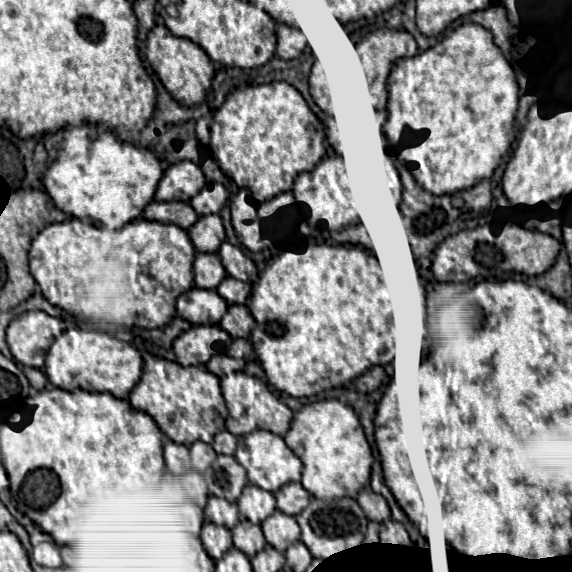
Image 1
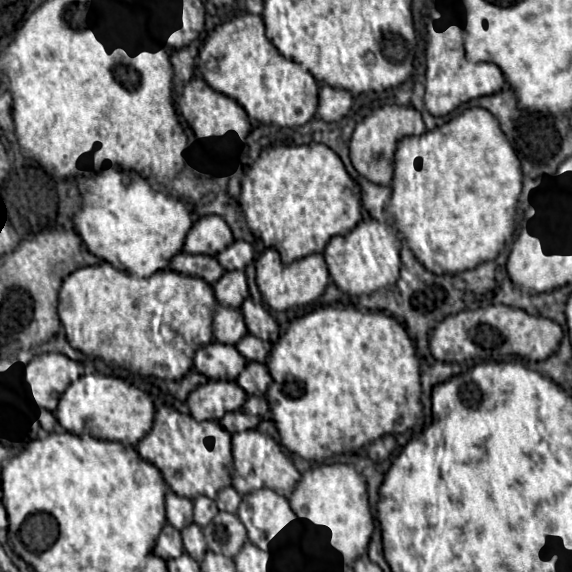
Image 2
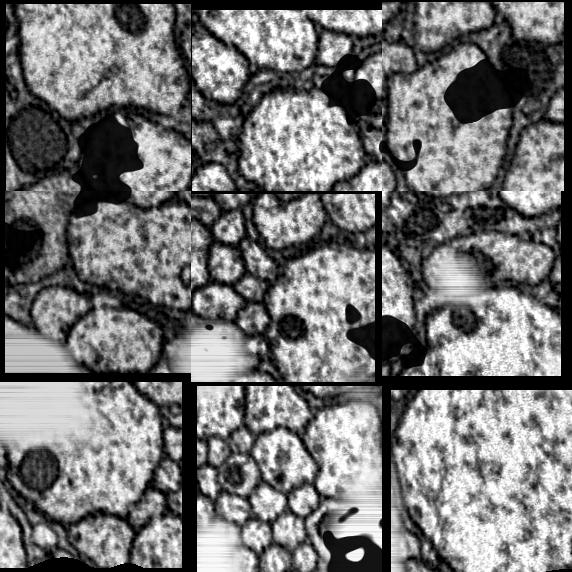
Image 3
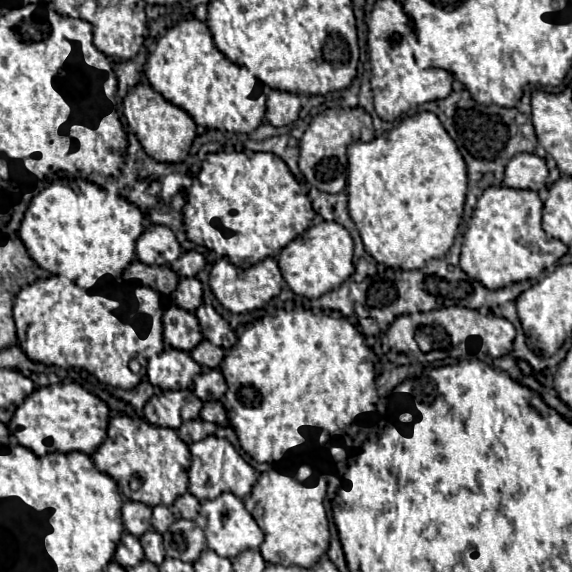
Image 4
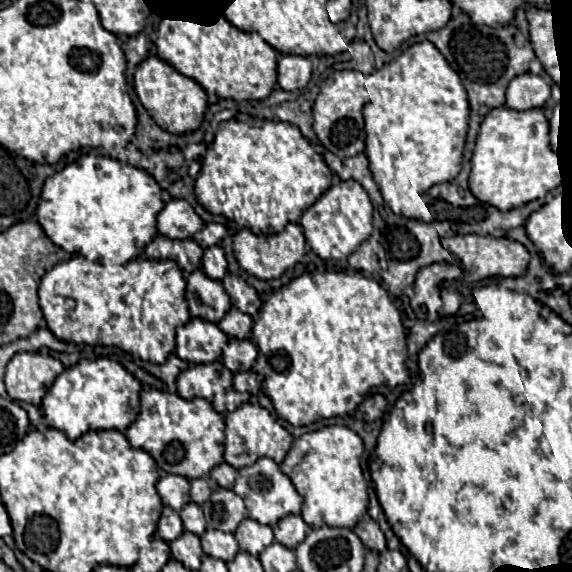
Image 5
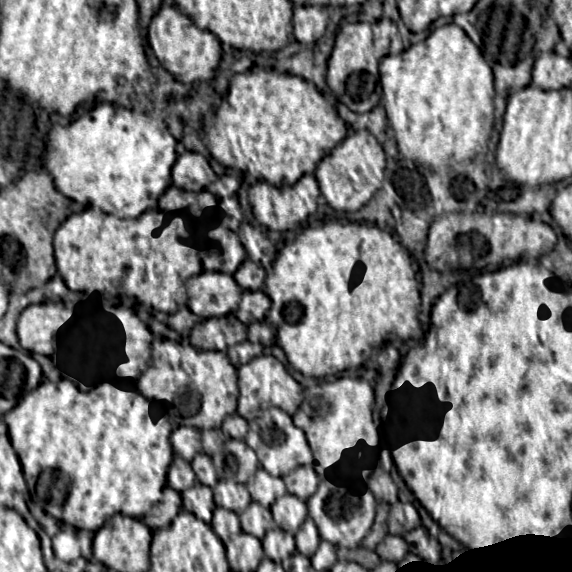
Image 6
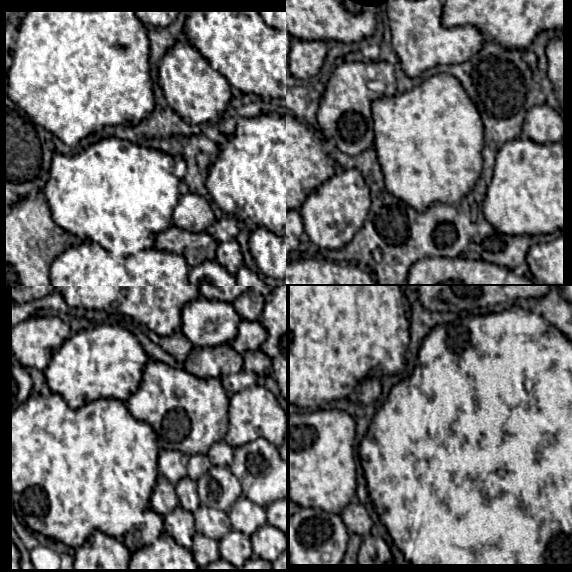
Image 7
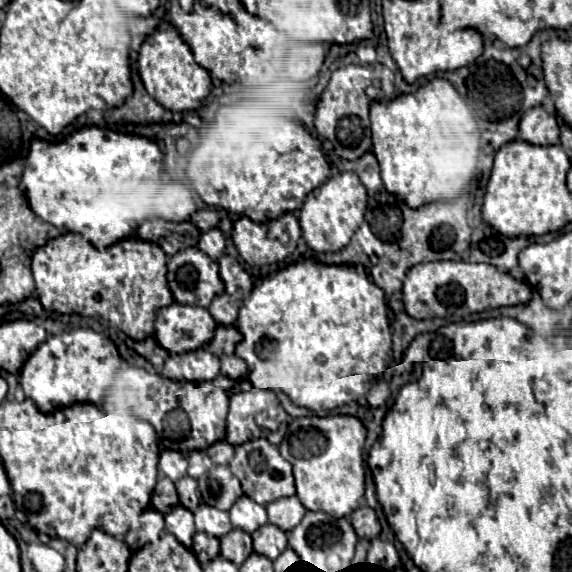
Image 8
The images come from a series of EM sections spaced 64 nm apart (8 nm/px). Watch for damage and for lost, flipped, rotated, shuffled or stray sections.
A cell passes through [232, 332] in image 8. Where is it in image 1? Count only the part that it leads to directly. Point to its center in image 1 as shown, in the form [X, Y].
[239, 322]

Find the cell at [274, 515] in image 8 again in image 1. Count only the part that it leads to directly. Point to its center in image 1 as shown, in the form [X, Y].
[292, 499]

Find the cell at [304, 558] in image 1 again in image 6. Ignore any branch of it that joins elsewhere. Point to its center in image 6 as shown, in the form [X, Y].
[307, 540]

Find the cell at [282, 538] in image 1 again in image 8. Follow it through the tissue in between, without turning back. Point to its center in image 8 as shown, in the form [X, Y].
[270, 541]

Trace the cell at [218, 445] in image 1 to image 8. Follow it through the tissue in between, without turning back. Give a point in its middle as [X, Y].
[221, 453]

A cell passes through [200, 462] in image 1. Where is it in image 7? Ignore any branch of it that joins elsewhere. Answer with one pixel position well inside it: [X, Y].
[197, 465]

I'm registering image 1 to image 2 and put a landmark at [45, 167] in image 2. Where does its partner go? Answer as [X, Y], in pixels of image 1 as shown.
[11, 126]

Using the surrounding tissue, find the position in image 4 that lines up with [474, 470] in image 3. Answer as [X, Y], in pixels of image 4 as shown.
[417, 533]

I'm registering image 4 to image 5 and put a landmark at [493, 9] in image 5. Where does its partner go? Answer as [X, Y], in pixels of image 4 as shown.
[496, 84]

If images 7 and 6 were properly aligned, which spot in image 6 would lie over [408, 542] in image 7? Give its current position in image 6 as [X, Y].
[435, 503]

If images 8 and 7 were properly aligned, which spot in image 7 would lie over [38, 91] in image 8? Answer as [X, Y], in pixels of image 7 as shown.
[57, 100]

